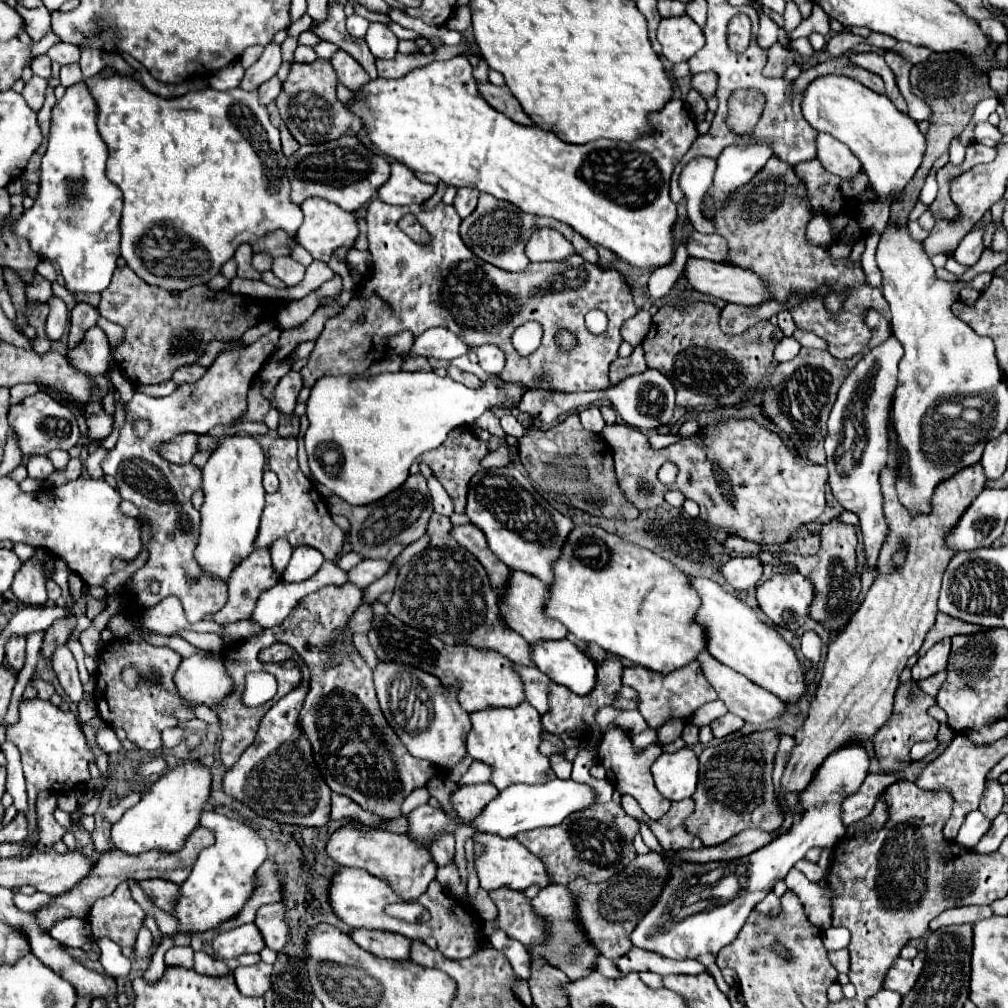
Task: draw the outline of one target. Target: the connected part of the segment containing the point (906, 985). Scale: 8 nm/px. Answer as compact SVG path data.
M919 950L919 954L915 956L915 960L897 958L895 964L891 966L891 970L887 972L883 986L889 988L889 990L907 994L915 986L919 974L923 970L923 962L925 960L927 960L927 952L925 950Z

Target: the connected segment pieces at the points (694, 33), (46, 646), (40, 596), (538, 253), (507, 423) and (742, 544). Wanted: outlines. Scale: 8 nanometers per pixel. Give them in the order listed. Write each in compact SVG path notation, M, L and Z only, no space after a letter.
M689 16L661 20L657 40L663 46L663 56L671 64L687 62L705 44L703 30Z
M63 616L63 618L55 620L55 622L45 630L45 640L43 640L41 650L43 650L43 654L45 654L47 658L51 658L53 650L55 650L59 644L65 644L65 642L67 642L67 638L69 638L71 630L75 628L75 624L77 624L77 618L75 618L75 616Z
M23 562L13 578L11 590L21 602L31 606L43 606L47 602L43 566L39 566L39 562Z
M539 228L531 234L525 254L531 262L561 262L575 254L573 244L553 228Z
M505 414L501 418L501 426L503 426L505 434L509 434L509 436L523 436L527 432L527 428L523 424L519 424L513 414Z
M729 536L723 546L727 546L727 550L735 552L735 554L757 554L761 550L761 546L757 542L749 542L739 536Z

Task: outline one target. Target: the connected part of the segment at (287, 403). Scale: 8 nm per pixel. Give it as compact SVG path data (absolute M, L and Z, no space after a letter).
M287 372L277 386L273 388L273 396L271 396L271 408L279 410L283 416L291 418L293 410L295 410L295 402L297 402L297 394L303 388L303 378L299 372Z

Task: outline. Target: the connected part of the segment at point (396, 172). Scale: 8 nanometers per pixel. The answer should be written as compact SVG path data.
M391 162L391 176L389 180L377 190L377 196L385 204L423 204L435 194L433 184L421 182L409 168L405 168L399 162Z

